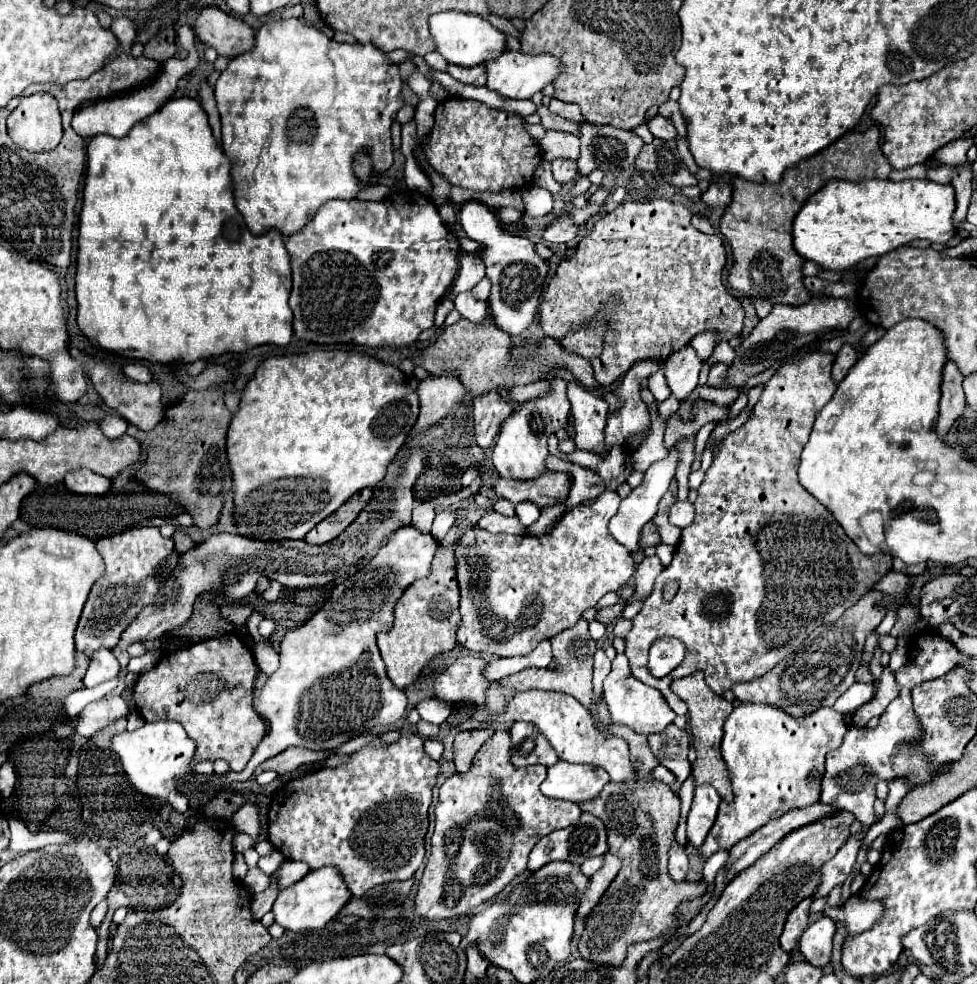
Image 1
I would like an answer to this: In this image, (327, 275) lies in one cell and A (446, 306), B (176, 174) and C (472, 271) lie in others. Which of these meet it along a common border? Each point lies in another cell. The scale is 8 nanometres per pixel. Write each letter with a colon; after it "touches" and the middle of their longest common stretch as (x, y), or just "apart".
A: touches (435, 309)
B: touches (291, 283)
C: touches (457, 272)

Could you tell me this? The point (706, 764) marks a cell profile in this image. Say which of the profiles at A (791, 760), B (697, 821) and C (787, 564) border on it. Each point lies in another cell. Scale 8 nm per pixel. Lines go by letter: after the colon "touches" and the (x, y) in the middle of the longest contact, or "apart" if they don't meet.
A: touches (724, 760)
B: touches (713, 788)
C: touches (687, 675)

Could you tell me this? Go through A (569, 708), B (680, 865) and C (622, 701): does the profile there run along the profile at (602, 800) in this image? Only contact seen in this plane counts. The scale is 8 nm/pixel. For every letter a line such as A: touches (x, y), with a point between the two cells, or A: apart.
A: touches (631, 764)
B: touches (667, 865)
C: touches (619, 724)

